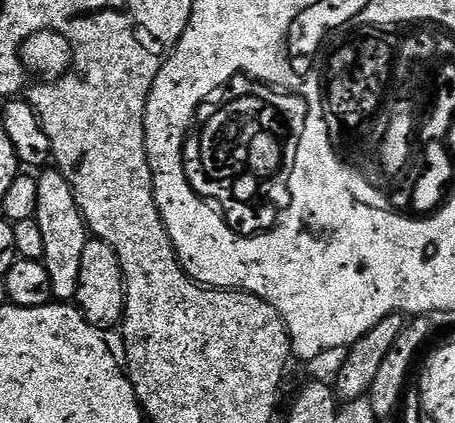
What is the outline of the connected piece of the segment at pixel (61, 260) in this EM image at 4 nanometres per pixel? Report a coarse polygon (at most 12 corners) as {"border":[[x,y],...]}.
{"border":[[62,171],[37,175],[41,262],[62,304],[78,297],[88,227]]}

